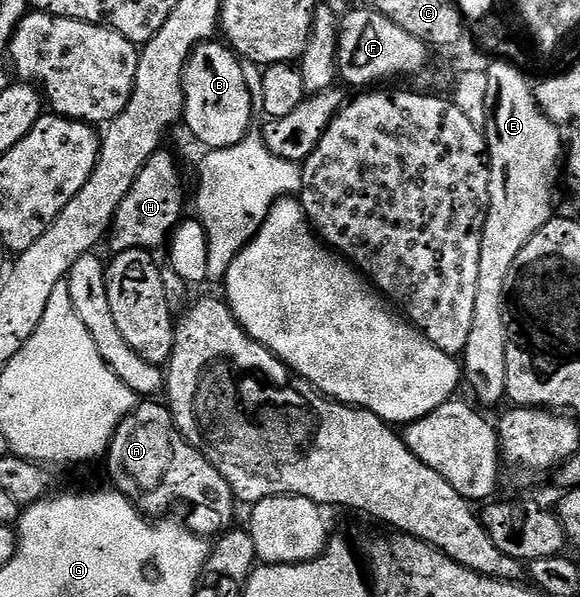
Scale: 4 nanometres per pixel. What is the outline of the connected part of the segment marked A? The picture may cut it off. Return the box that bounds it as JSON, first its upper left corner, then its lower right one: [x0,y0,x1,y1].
[105,402,235,538]

